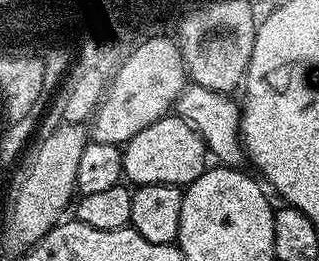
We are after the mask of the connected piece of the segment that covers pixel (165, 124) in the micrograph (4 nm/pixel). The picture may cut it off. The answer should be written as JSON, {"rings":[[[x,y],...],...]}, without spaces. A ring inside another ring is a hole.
{"rings":[[[167,116],[156,120],[156,124],[148,124],[148,128],[144,128],[144,132],[136,132],[136,136],[132,136],[132,140],[125,143],[122,152],[122,172],[125,181],[135,187],[148,184],[172,184],[185,188],[197,180],[203,170],[207,169],[206,158],[208,159],[206,144],[194,131],[194,127],[180,117]]]}

